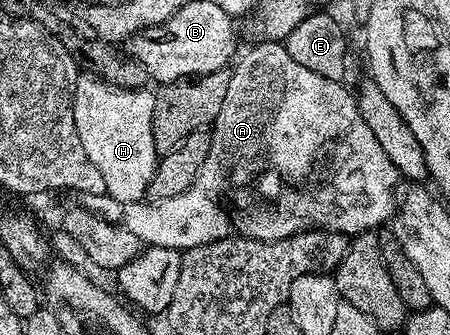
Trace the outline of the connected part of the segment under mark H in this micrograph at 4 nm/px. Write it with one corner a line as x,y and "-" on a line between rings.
90,73
78,76
73,87
72,103
75,127
82,140
83,151
103,176
106,196
128,203
140,201
148,194
151,175
157,169
159,160
153,129
155,97
156,94
148,88
131,89
129,86
111,84

